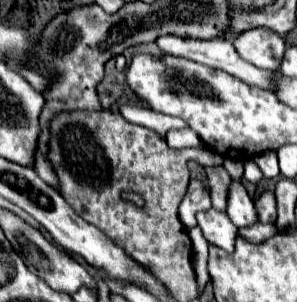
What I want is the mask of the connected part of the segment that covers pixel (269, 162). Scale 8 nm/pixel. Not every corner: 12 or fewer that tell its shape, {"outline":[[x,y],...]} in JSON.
{"outline":[[262,152],[254,160],[266,178],[280,174],[276,152]]}

